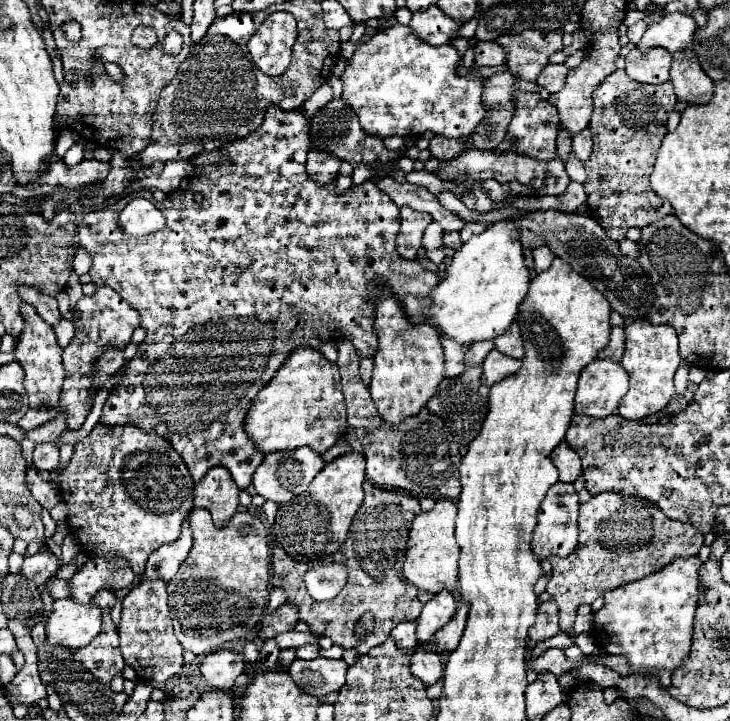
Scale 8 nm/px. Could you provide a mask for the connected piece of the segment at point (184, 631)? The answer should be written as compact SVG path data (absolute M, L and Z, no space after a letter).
M193 509L189 513L189 525L193 533L193 549L181 563L177 575L167 583L169 607L173 613L173 627L183 649L195 655L207 655L217 651L223 643L233 639L255 639L269 601L269 535L265 525L251 513L235 513L227 527L217 529L205 513L205 509Z

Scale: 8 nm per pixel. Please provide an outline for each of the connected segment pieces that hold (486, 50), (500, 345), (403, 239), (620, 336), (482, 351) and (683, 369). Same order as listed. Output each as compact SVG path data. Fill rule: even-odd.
M477 41L475 43L475 65L503 65L505 61L505 53L501 49L501 45L493 43L493 41Z
M514 320L511 327L495 339L495 349L513 357L513 359L523 359L523 341L519 333L519 322Z
M409 207L401 209L401 231L397 237L397 251L405 259L415 259L421 247L421 237L433 219L427 213L417 213Z
M613 327L613 331L611 331L611 341L609 341L607 349L603 349L603 351L599 353L599 357L601 357L601 359L621 361L623 351L625 351L625 333L623 333L621 327Z
M479 341L477 345L471 345L465 353L465 367L473 367L473 365L481 365L483 359L487 357L487 353L493 349L493 341Z
M681 363L674 376L675 391L677 391L677 393L681 393L681 395L685 393L687 383L689 383L689 381L687 381L687 373L689 373L689 369L691 369L691 367L689 367L687 363Z

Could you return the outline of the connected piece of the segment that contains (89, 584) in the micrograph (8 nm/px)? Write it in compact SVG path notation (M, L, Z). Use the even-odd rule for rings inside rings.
M91 557L71 579L69 579L69 587L71 587L71 597L81 603L87 605L97 591L101 589L121 589L127 587L135 581L135 573L129 569L129 565L125 565L123 559L113 559L113 561L105 561L101 557Z

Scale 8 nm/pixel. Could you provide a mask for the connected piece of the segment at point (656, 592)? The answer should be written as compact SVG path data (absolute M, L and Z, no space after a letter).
M699 557L689 559L677 559L659 573L651 573L649 577L643 577L641 581L625 583L619 589L607 591L605 605L593 615L593 637L597 647L601 647L609 655L623 655L629 663L630 672L643 672L648 675L657 675L663 687L669 687L673 671L681 665L681 661L691 651L691 639L693 639L693 619L697 609L697 573L701 569Z

